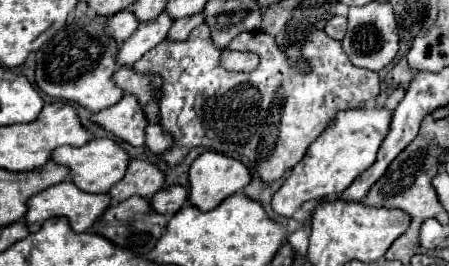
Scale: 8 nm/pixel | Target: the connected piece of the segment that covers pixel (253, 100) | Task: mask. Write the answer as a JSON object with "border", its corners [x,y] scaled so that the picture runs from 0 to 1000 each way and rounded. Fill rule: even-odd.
{"border":[[[445,90],[423,120],[410,158],[374,158],[365,150],[307,233],[294,241],[294,263],[307,278],[347,278],[361,293],[356,331],[356,474],[388,519],[388,541],[356,579],[356,594],[374,624],[401,617],[401,602],[437,549],[454,549],[463,564],[490,571],[499,586],[521,586],[548,602],[570,632],[579,677],[588,692],[606,692],[624,677],[641,639],[650,639],[682,579],[686,549],[748,451],[748,429],[784,406],[824,406],[837,361],[846,353],[846,293],[824,263],[793,256],[762,188],[757,150],[735,143],[722,113],[699,120],[699,135],[682,158],[677,218],[690,233],[686,278],[664,278],[646,241],[637,241],[637,211],[619,188],[606,135],[588,120],[539,120],[512,165],[512,188],[561,188],[579,203],[579,248],[561,278],[543,271],[508,271],[490,248],[490,188],[468,150],[468,113],[459,90]]]}

